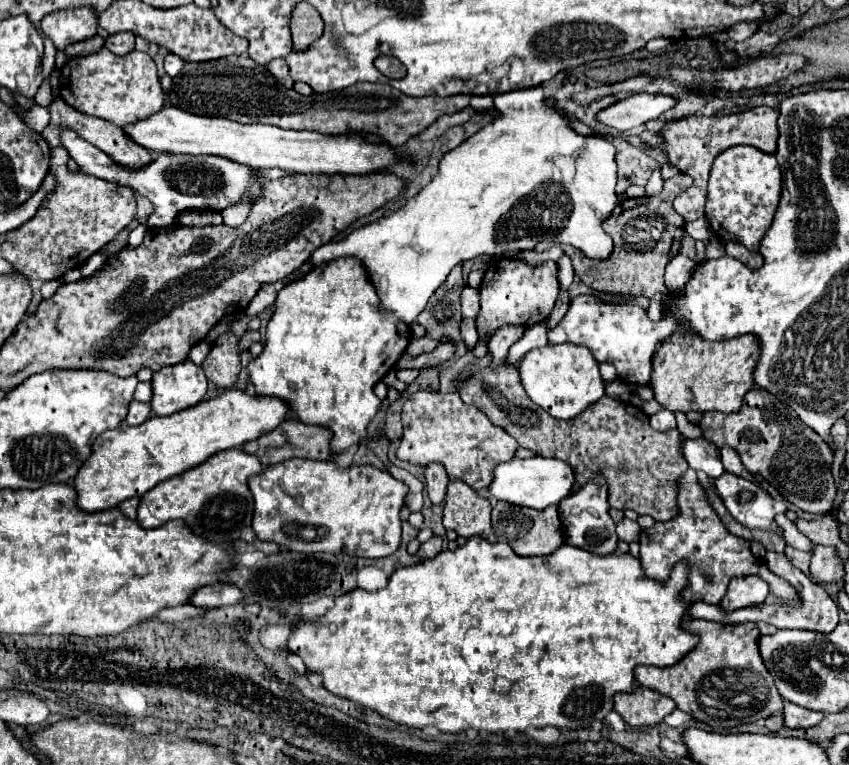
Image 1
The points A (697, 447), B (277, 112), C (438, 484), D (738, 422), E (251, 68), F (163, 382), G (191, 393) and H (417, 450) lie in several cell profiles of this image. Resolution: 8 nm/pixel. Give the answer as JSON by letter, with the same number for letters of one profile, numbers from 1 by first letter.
{"A":1,"B":2,"C":3,"D":4,"E":2,"F":5,"G":5,"H":6}

